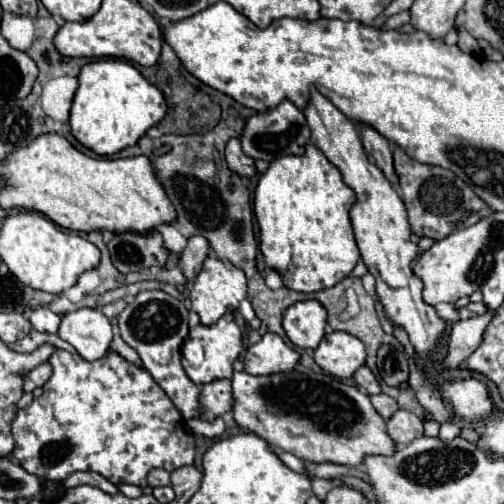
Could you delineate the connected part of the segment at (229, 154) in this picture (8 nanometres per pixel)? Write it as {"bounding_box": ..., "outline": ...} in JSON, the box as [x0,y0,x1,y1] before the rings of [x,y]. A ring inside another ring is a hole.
{"bounding_box":[226,138,256,176],"outline":[[[232,138],[228,144],[226,144],[226,164],[232,172],[240,174],[240,176],[254,176],[256,174],[256,168],[254,168],[254,160],[250,156],[246,156],[240,148],[240,140],[238,138]]]}

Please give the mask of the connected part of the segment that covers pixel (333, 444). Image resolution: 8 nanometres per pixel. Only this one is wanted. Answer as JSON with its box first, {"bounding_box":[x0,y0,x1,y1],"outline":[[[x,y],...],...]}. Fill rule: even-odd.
{"bounding_box":[232,370,394,466],"outline":[[[302,370],[270,376],[236,372],[232,376],[234,420],[306,462],[334,462],[346,466],[362,464],[366,454],[394,454],[394,442],[386,434],[386,420],[374,410],[370,396],[344,384],[330,374],[308,374]]]}

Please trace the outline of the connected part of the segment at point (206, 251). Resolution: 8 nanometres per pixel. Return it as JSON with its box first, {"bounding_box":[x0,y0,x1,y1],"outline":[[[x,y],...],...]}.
{"bounding_box":[180,236,210,284],"outline":[[[192,236],[188,240],[186,250],[180,256],[180,268],[182,268],[188,284],[192,284],[194,278],[198,276],[198,272],[202,270],[202,262],[206,256],[210,256],[210,244],[206,242],[206,238],[204,236]]]}

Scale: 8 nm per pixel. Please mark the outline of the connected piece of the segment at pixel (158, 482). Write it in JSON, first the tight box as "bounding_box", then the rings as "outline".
{"bounding_box":[148,468,170,488],"outline":[[[154,468],[148,472],[148,486],[156,488],[156,486],[170,486],[170,472],[162,470],[162,468]]]}

